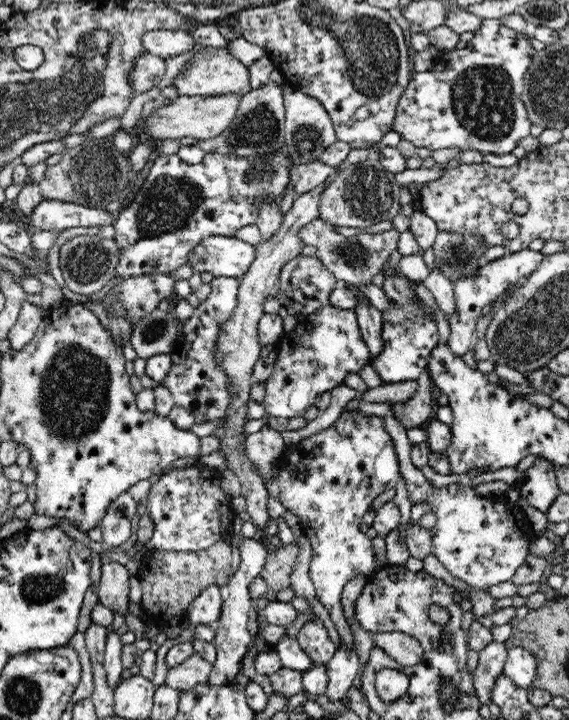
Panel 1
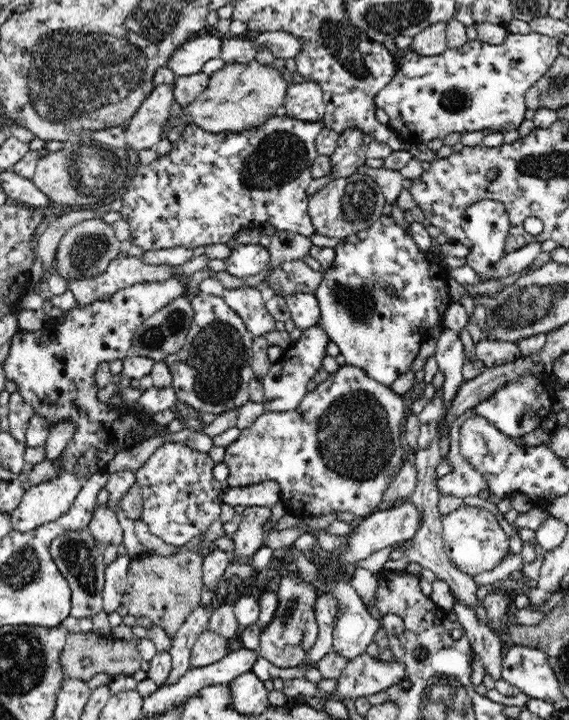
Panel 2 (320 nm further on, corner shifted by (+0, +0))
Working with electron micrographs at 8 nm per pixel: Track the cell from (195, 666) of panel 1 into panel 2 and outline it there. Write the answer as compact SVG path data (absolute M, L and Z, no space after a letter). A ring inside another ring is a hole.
M206 630L194 644L190 665L191 667L206 667L226 656L229 651L228 639Z

